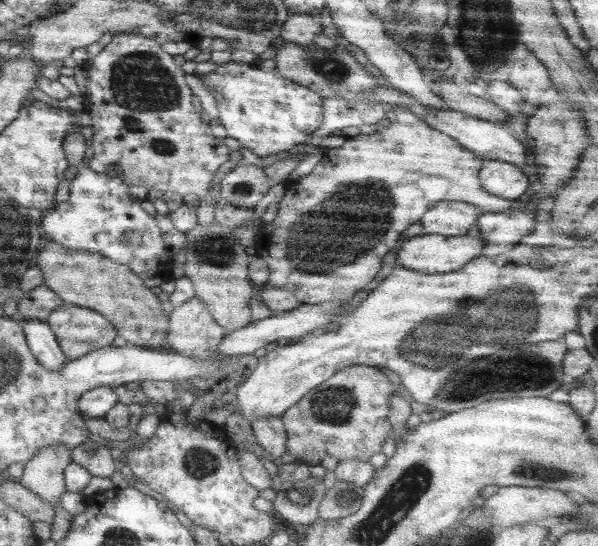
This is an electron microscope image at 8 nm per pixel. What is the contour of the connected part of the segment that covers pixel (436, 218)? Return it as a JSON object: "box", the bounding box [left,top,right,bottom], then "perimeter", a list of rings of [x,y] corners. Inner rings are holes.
{"box":[420,202,480,237],"perimeter":[[[439,202],[421,216],[420,222],[427,235],[457,237],[474,230],[480,215],[470,203]]]}

